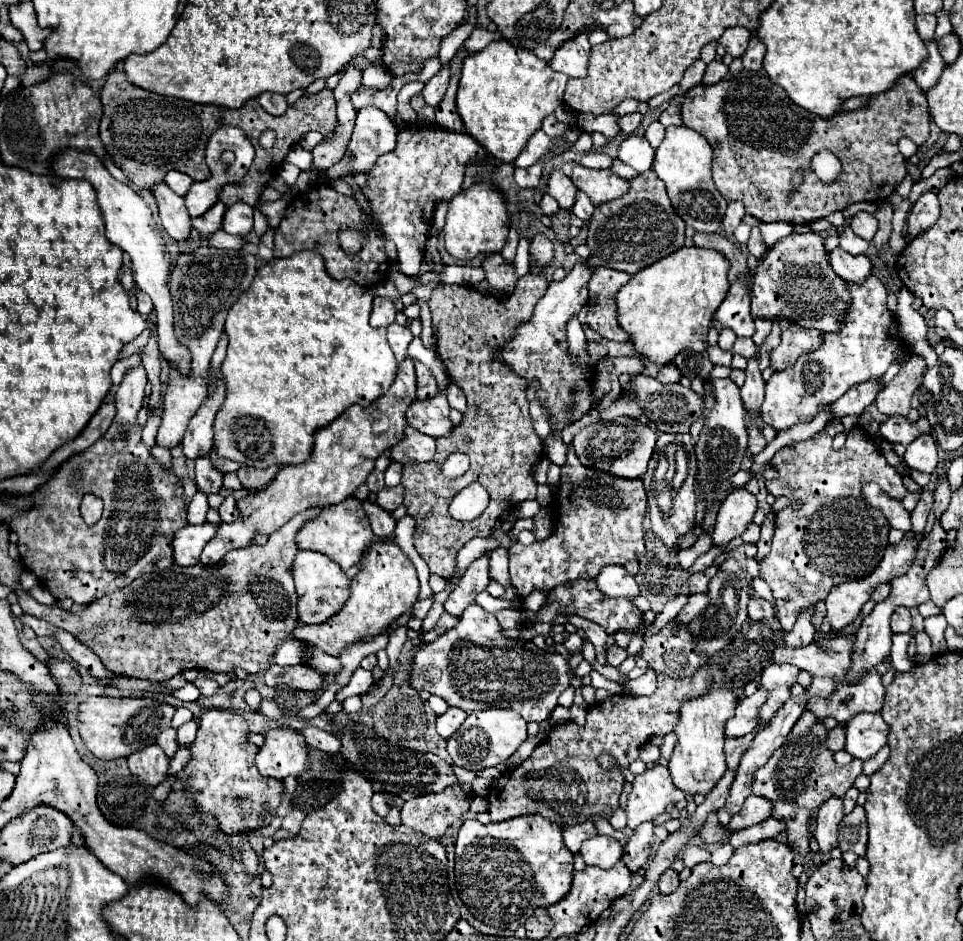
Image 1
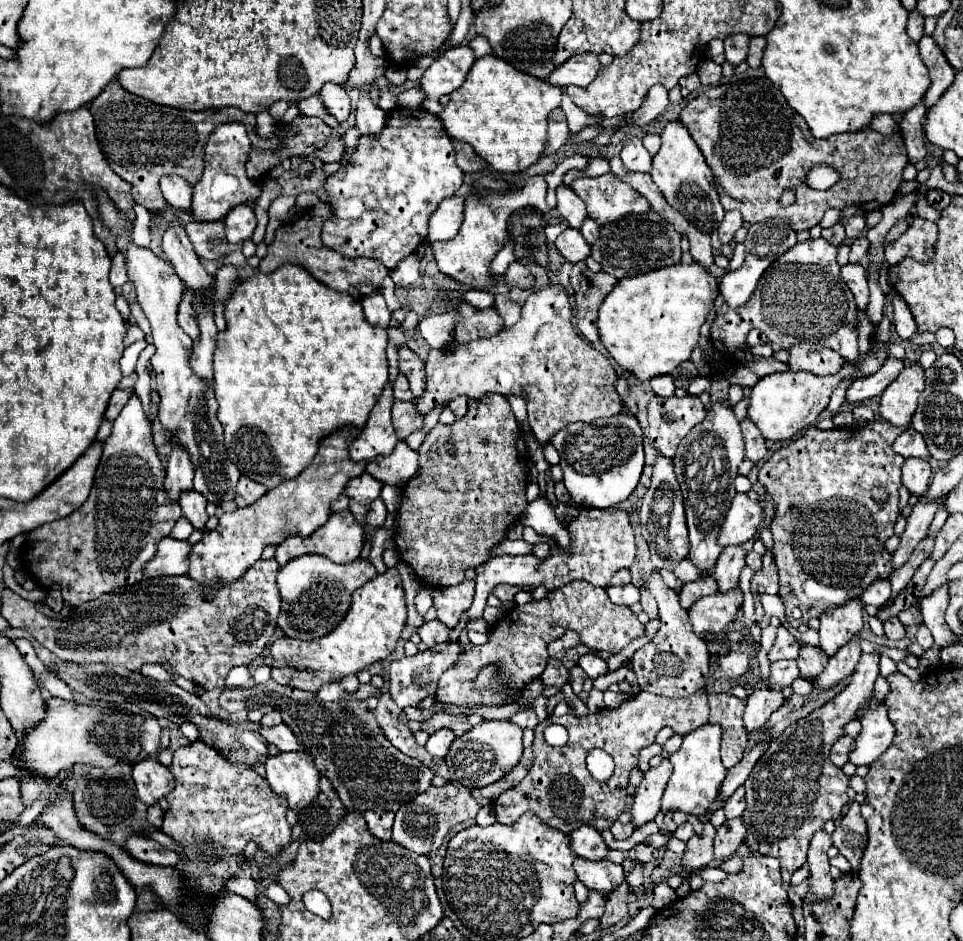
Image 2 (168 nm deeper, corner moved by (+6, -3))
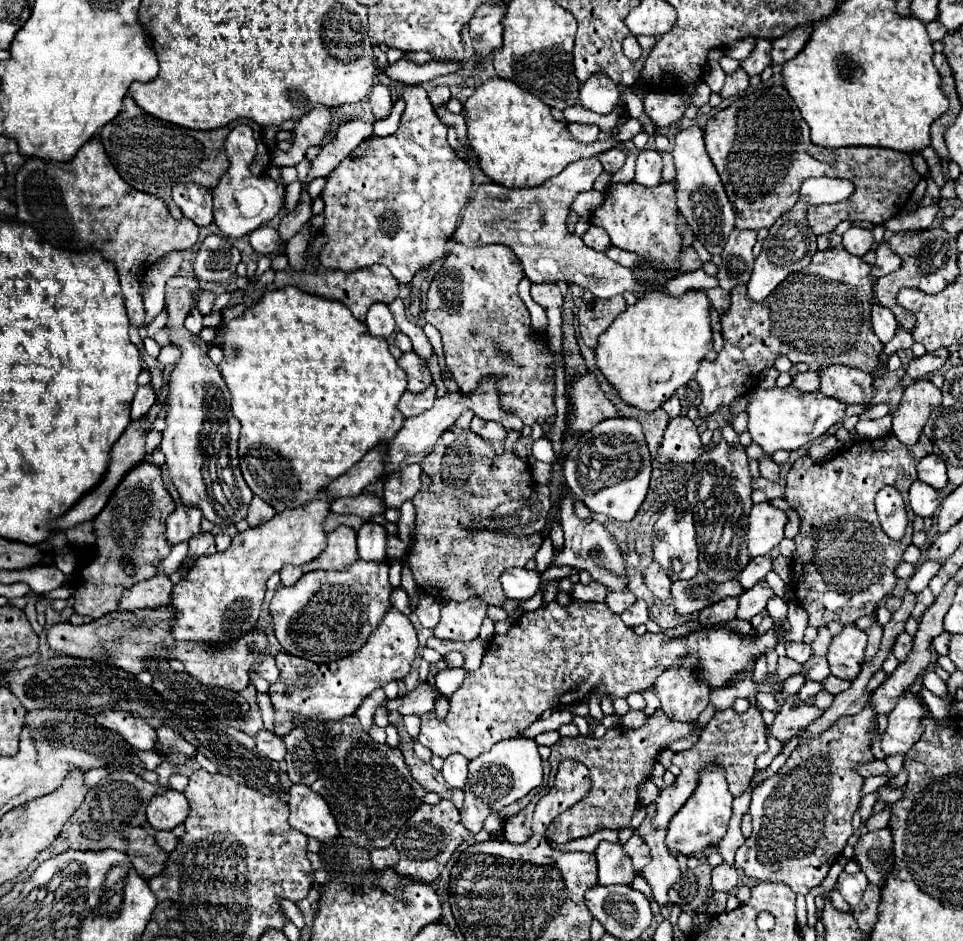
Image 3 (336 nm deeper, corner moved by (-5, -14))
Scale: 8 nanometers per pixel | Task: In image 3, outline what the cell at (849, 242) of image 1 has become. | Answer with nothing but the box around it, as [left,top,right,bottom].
[871,242,901,278]

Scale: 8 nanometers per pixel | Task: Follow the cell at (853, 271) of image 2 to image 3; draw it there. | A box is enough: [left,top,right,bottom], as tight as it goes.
[871,304,897,344]

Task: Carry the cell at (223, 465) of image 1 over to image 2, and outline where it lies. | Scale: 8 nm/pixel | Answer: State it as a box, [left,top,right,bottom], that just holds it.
[98,191,240,505]

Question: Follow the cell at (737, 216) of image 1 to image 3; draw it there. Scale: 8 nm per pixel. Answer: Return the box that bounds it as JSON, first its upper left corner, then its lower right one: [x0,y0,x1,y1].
[719,228,757,290]

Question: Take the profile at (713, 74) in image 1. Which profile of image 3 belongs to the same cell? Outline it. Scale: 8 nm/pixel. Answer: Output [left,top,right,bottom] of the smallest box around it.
[719,68,749,98]

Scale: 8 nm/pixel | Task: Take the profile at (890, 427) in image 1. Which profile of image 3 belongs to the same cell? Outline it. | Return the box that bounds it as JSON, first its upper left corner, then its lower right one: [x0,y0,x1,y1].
[917,454,947,490]

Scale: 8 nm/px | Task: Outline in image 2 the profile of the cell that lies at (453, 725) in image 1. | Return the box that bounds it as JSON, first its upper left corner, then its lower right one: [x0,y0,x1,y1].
[426,729,454,759]

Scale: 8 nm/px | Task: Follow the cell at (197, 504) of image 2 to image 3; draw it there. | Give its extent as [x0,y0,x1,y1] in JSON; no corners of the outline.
[187,532,215,560]

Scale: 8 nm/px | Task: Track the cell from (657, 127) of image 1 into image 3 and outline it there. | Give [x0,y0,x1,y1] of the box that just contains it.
[663,152,675,182]

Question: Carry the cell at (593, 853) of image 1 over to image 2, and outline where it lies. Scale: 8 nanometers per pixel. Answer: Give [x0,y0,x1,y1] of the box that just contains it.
[574,857,624,893]

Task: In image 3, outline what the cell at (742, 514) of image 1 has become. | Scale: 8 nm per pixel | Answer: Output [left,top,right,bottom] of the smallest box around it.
[747,502,787,558]

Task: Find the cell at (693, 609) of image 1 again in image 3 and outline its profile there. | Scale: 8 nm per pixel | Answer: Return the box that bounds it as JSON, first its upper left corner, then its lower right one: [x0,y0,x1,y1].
[737,584,773,620]

